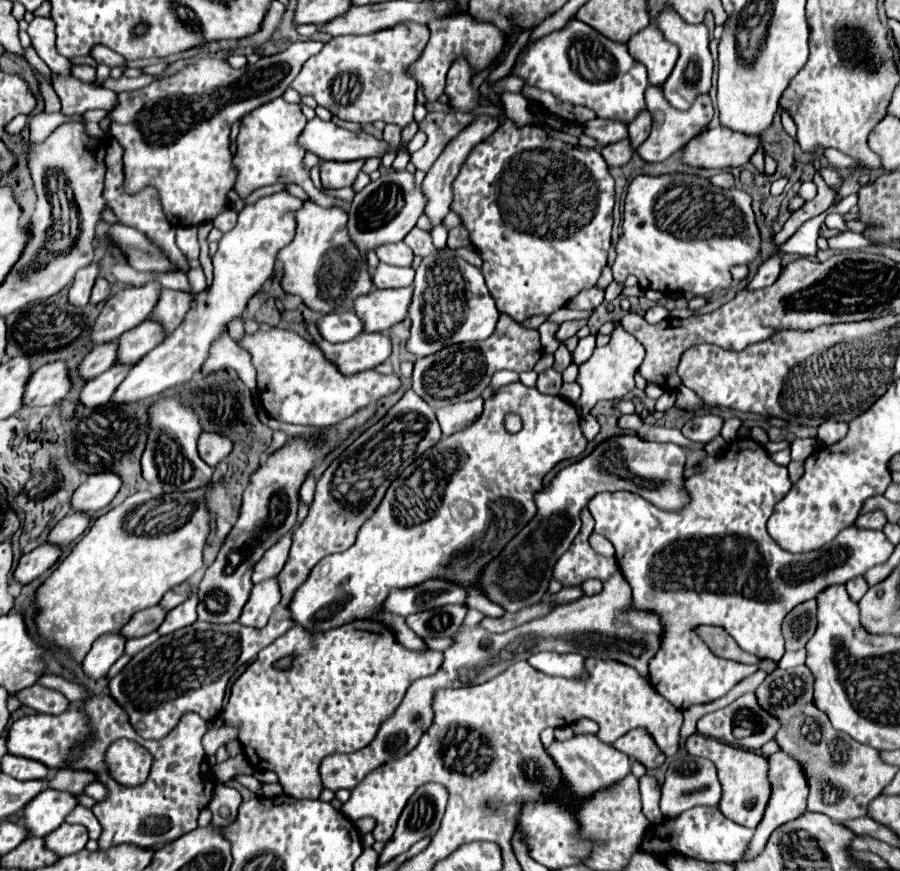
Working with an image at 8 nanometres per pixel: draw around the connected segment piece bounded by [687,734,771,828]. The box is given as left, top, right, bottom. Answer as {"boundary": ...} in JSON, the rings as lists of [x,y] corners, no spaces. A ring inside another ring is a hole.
{"boundary":[[[693,734],[687,740],[687,754],[709,758],[716,766],[717,776],[723,788],[719,810],[723,815],[737,824],[743,824],[747,828],[759,824],[763,818],[763,812],[767,808],[767,800],[771,796],[771,784],[768,781],[769,764],[765,756],[755,754],[753,750],[743,750],[735,746],[715,740],[714,738]],[[743,812],[743,814],[741,814]]]}

